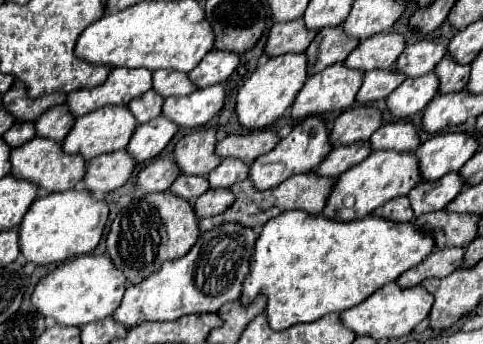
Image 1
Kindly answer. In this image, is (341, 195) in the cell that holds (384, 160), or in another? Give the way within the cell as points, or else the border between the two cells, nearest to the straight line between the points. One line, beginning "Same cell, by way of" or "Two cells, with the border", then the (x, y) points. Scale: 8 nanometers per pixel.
Same cell, by way of (365, 173)

